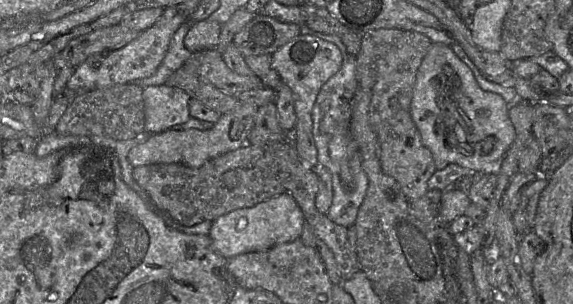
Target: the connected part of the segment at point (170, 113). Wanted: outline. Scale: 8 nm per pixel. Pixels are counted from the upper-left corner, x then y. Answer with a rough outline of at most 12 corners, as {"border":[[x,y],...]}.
{"border":[[168,84],[142,98],[146,132],[161,133],[191,118],[191,98]]}

